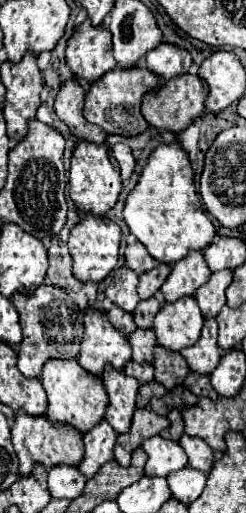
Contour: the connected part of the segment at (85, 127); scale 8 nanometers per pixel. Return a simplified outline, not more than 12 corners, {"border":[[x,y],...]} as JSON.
{"border":[[62,83],[54,111],[74,137],[102,143],[106,133],[84,119],[84,87]]}

